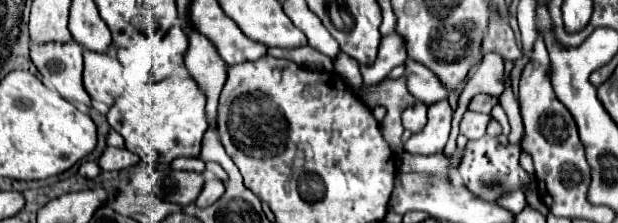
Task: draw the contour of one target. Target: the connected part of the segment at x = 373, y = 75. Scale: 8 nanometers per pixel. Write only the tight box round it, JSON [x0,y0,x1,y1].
[361,34,407,86]

